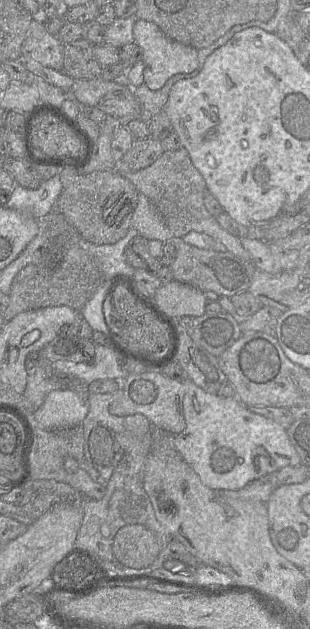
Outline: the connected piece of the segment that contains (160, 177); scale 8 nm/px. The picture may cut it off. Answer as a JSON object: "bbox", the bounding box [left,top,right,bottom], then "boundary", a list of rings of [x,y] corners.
{"bbox":[125,146,251,261],"boundary":[[[182,146],[177,150],[164,151],[151,165],[141,170],[125,174],[126,178],[134,185],[138,193],[145,195],[161,214],[167,228],[174,237],[182,238],[190,231],[204,233],[220,241],[235,256],[251,261],[249,252],[243,247],[241,239],[224,230],[216,218],[212,216],[204,205],[204,194],[207,189],[204,178],[193,165],[188,151]]]}

